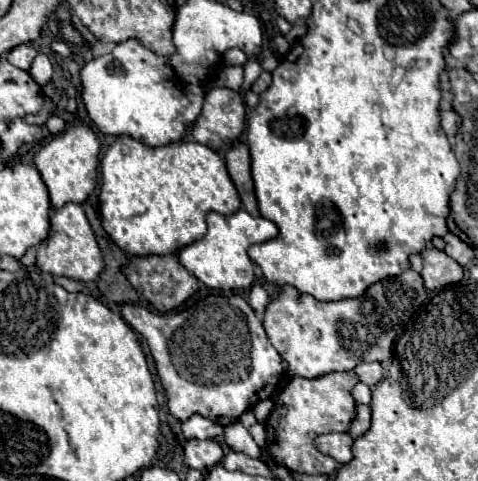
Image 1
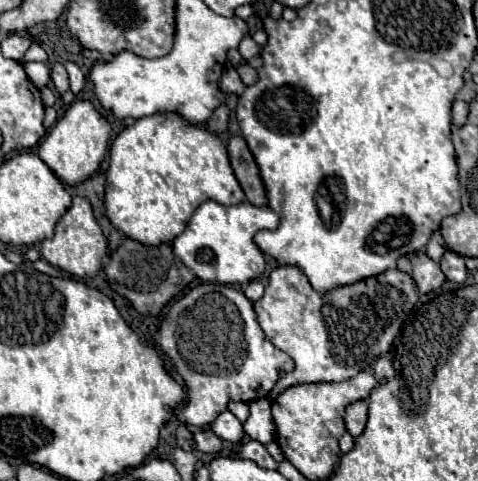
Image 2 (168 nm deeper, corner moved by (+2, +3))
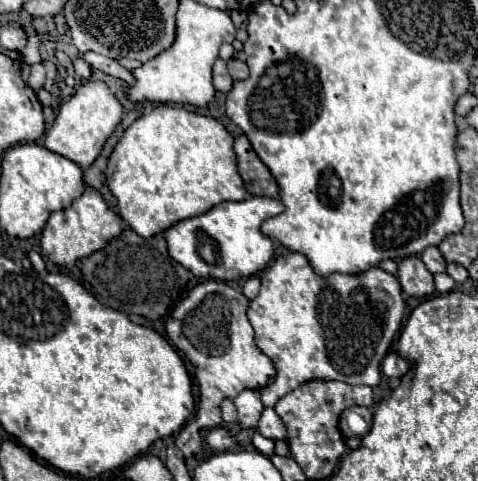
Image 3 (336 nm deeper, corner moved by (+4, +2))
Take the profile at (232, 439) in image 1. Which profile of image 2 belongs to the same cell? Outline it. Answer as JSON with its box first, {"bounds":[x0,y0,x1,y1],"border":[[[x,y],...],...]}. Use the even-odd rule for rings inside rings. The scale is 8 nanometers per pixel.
{"bounds":[245,398,275,444],"border":[[[259,398],[259,400],[253,400],[249,408],[251,408],[251,414],[245,422],[245,434],[251,440],[263,442],[263,444],[275,440],[275,422],[271,416],[271,402],[267,398]]]}

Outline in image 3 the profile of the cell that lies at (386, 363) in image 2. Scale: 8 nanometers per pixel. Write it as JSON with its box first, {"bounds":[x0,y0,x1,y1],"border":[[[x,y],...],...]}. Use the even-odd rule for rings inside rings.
{"bounds":[381,353,409,377],"border":[[[389,353],[389,355],[383,359],[381,371],[383,371],[387,377],[403,377],[403,375],[409,371],[409,363],[407,363],[405,359],[401,359],[397,353]]]}

